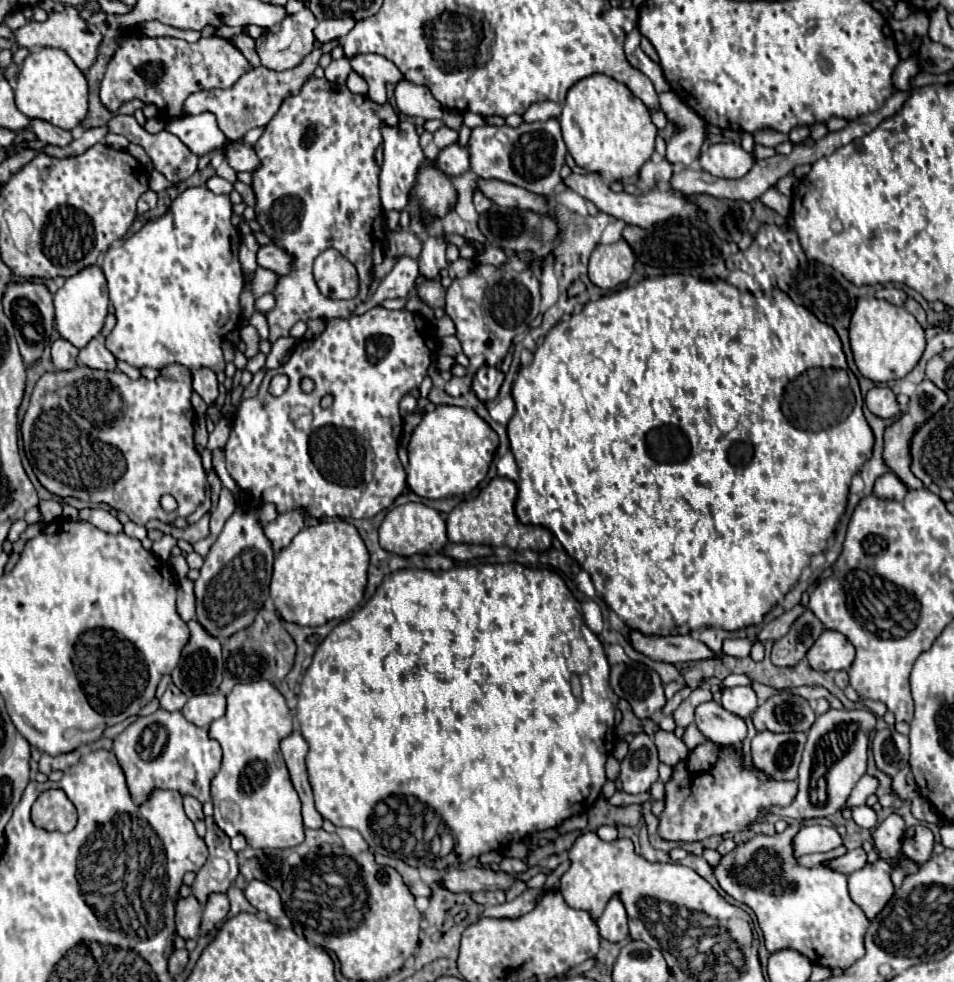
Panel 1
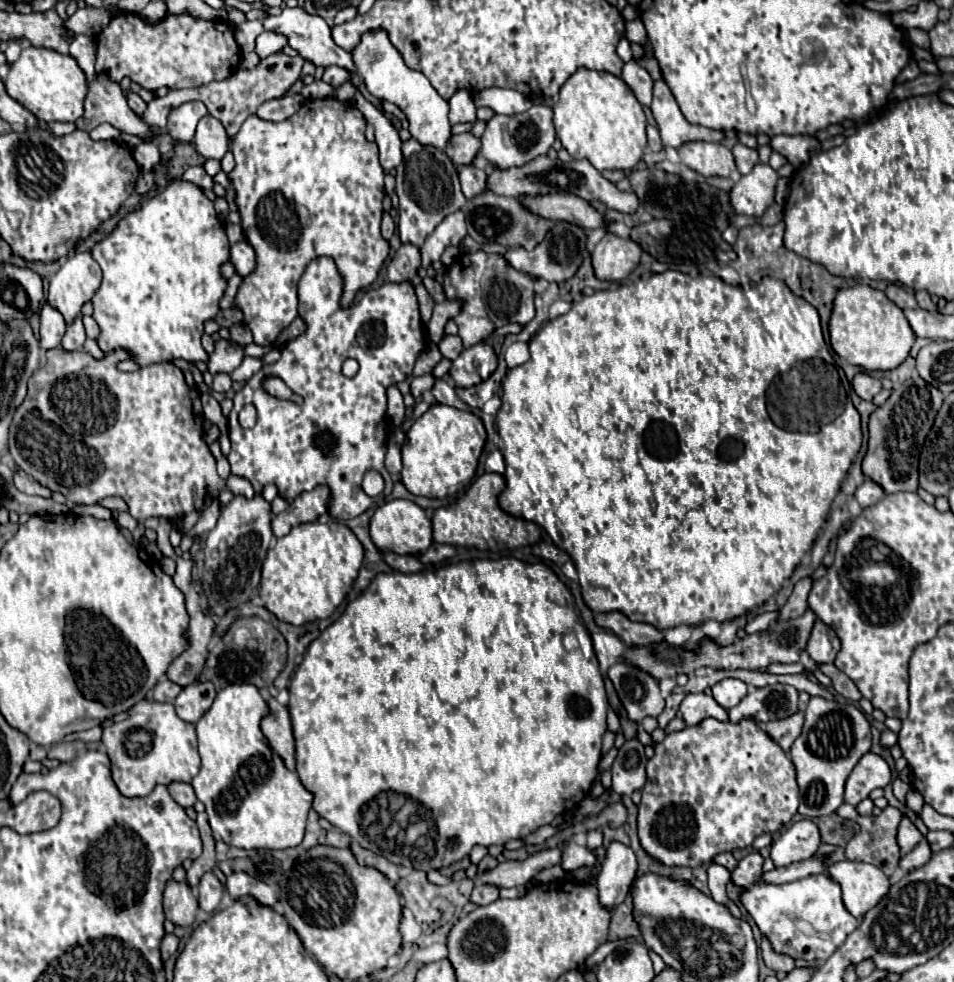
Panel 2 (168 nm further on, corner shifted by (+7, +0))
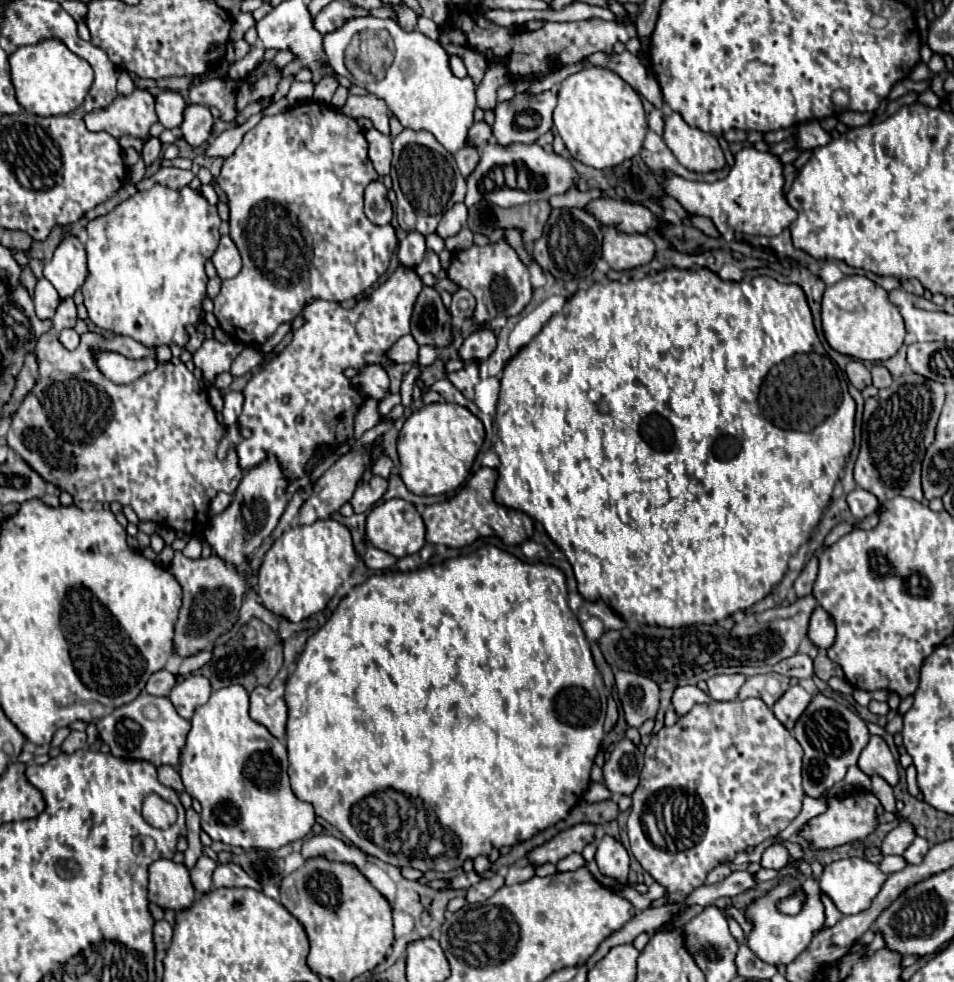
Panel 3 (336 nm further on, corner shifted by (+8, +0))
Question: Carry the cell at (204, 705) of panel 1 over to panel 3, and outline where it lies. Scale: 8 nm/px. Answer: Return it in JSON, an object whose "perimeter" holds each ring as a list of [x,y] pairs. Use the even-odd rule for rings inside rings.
{"perimeter":[[[190,675],[186,679],[182,679],[170,693],[170,701],[174,703],[176,711],[184,717],[184,719],[192,719],[196,707],[204,705],[210,697],[212,689],[208,679],[204,679],[202,675]]]}

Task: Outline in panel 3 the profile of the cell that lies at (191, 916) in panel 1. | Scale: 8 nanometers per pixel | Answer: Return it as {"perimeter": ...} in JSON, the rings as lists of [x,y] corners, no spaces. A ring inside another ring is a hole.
{"perimeter":[[[160,859],[152,863],[148,871],[150,871],[150,885],[148,885],[150,903],[162,909],[172,909],[176,913],[194,905],[196,891],[190,883],[190,875],[184,865]]]}

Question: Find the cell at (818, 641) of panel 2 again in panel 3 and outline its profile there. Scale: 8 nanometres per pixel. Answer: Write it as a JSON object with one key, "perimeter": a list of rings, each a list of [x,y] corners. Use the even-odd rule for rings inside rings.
{"perimeter":[[[816,607],[816,611],[812,613],[810,627],[808,627],[808,637],[818,649],[824,649],[824,651],[834,645],[836,629],[834,629],[832,617],[822,607]]]}

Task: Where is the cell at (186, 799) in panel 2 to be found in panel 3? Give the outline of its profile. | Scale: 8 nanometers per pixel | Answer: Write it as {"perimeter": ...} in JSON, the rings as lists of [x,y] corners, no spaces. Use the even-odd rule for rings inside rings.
{"perimeter":[[[160,767],[160,769],[158,769],[158,779],[160,779],[162,785],[174,789],[176,793],[182,793],[182,791],[184,791],[180,773],[178,773],[174,767]]]}

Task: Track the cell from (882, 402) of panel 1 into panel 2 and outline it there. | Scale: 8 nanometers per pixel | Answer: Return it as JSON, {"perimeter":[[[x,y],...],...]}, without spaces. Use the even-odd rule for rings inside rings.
{"perimeter":[[[857,373],[853,377],[853,389],[861,399],[871,401],[873,395],[881,391],[881,381],[877,377],[871,377],[869,373]]]}

